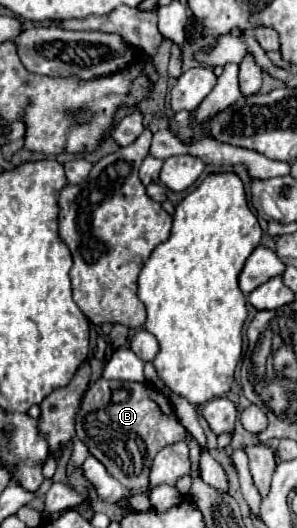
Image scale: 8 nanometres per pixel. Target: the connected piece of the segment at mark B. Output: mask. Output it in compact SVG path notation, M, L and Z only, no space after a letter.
M98 378L82 398L76 418L76 436L88 446L90 454L98 458L106 470L110 470L110 474L130 490L130 506L136 512L142 512L152 508L146 490L150 486L148 476L154 456L162 448L184 440L186 428L178 422L170 400L166 402L166 396L160 390L148 388L140 382Z

